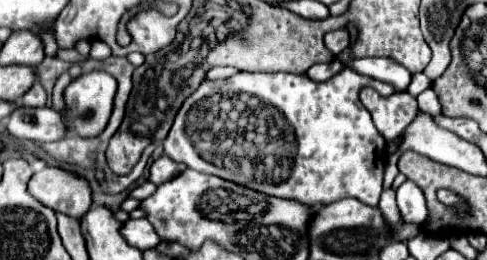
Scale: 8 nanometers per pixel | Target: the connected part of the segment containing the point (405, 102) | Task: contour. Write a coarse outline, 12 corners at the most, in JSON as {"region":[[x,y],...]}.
{"region":[[361,90],[377,130],[387,142],[415,118],[417,102],[407,92],[383,98]]}

